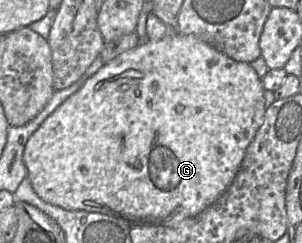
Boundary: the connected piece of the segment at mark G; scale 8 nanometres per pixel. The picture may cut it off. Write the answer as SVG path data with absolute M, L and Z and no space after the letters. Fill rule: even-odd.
M178 32L161 40L145 39L105 63L83 86L61 103L33 132L23 151L27 177L44 201L66 210L99 212L126 219L130 225L171 226L215 202L233 182L249 144L263 124L266 106L261 78L249 63L235 61L195 35Z

